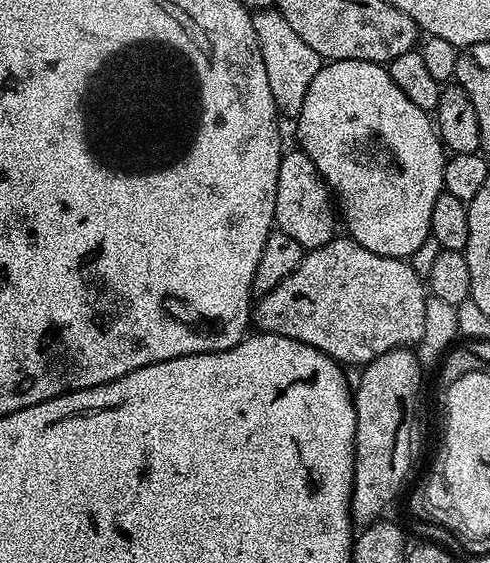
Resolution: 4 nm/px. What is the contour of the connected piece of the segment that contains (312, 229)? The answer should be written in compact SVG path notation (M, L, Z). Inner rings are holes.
M300 149L286 150L281 156L279 185L275 193L276 230L287 233L287 237L295 237L301 247L312 249L334 239L333 226L336 223L338 226L339 219L335 214L335 203L329 186L325 184L319 169L315 169L311 157L307 157Z

